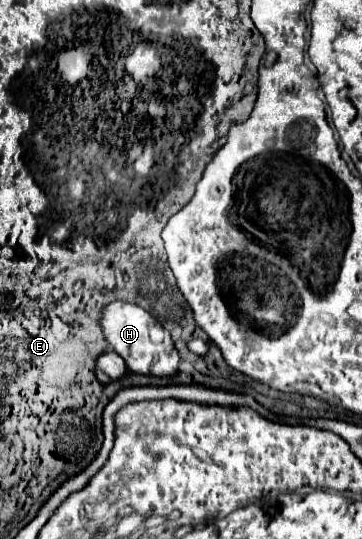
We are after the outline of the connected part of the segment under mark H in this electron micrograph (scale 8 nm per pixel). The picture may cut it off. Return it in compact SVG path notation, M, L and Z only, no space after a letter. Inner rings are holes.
M115 300L103 306L99 326L107 344L125 360L129 370L139 374L155 374L155 376L171 376L177 372L179 352L175 350L169 332L161 328L161 324L141 306Z

